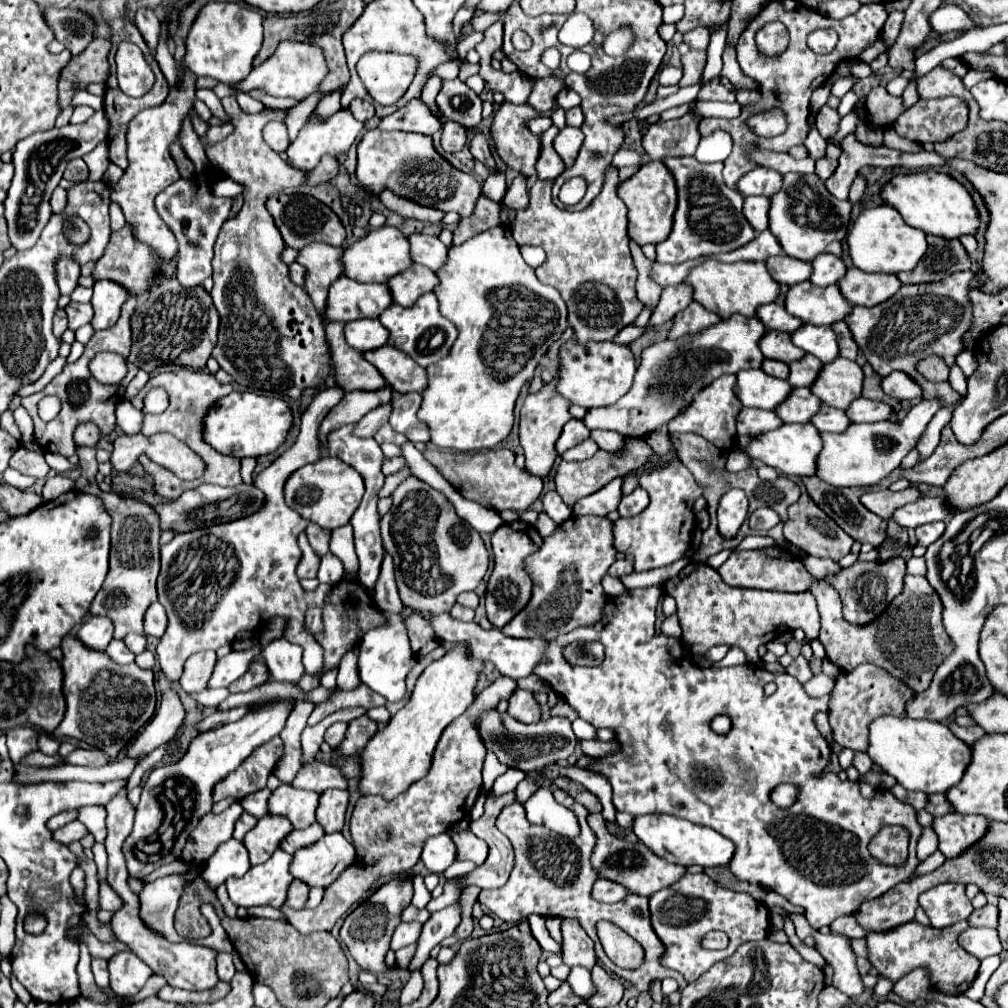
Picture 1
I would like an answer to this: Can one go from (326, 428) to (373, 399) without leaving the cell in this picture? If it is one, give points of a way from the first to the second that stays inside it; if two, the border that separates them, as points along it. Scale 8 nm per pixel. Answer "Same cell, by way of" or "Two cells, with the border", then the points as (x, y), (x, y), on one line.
Same cell, by way of (349, 408)

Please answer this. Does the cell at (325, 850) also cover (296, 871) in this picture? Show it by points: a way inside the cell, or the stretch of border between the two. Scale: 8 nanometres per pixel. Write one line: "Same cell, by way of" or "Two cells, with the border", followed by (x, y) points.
Same cell, by way of (310, 857)

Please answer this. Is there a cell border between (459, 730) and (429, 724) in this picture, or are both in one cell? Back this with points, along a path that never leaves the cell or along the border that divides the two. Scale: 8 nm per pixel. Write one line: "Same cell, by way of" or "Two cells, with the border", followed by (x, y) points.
Two cells, with the border (434, 753), (447, 726), (450, 726), (451, 722), (455, 721), (455, 718), (463, 715), (471, 705)

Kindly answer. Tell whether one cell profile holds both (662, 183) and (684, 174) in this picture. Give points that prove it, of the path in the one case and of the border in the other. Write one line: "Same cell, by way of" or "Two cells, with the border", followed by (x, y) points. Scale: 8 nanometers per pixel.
Two cells, with the border (656, 245), (664, 242), (671, 233), (678, 198), (675, 179), (672, 177), (671, 171), (667, 166), (663, 164), (663, 161)

